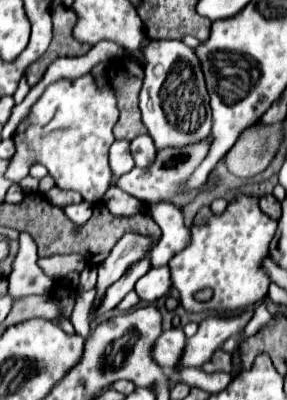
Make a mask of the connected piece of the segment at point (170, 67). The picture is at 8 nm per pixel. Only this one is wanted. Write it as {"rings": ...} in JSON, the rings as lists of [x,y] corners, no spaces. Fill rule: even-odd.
{"rings":[[[152,41],[144,49],[146,67],[144,83],[140,91],[140,111],[142,123],[146,125],[156,147],[182,147],[194,141],[200,141],[210,135],[212,129],[212,111],[210,97],[204,85],[204,75],[200,61],[192,47],[186,47],[182,41]]]}

